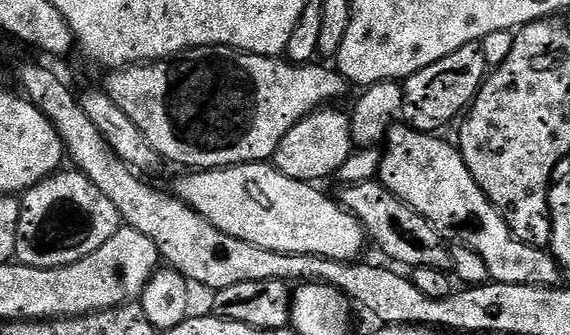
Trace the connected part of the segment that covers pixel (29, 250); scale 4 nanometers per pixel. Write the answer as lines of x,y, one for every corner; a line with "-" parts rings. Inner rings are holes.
77,169
59,170
21,196
20,229
16,233
17,262
29,267
52,269
72,265
88,253
96,253
104,241
123,226
116,205

